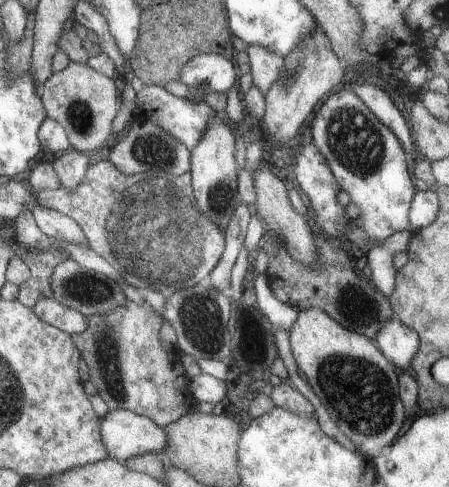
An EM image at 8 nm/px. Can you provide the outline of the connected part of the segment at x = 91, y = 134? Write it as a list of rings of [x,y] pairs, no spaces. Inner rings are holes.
[[[71,62],[59,71],[54,71],[48,80],[38,88],[38,96],[47,109],[47,116],[56,119],[66,131],[72,148],[77,151],[94,154],[98,148],[102,148],[110,134],[112,134],[112,120],[116,118],[120,110],[120,92],[112,77],[102,76],[102,73],[87,64]]]

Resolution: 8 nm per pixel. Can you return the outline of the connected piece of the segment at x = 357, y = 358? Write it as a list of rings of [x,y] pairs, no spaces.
[[[312,307],[310,309],[304,309],[299,311],[297,319],[294,321],[294,324],[291,326],[289,330],[290,333],[290,342],[291,349],[293,352],[293,356],[295,358],[296,364],[298,368],[300,368],[300,372],[308,378],[308,382],[313,386],[313,391],[317,393],[320,399],[323,400],[323,404],[331,416],[331,418],[336,421],[339,430],[344,433],[368,458],[376,458],[380,453],[383,452],[387,447],[389,447],[394,440],[396,440],[396,436],[398,436],[398,432],[400,432],[400,428],[402,428],[402,424],[404,424],[404,406],[402,406],[402,402],[400,402],[401,398],[398,398],[398,376],[396,376],[396,372],[394,372],[394,365],[390,364],[390,361],[387,358],[382,356],[383,351],[379,349],[379,346],[376,346],[372,339],[368,340],[366,335],[360,336],[359,332],[351,331],[347,327],[343,327],[339,322],[336,322],[335,318],[332,318],[325,310],[322,310],[318,307]]]

